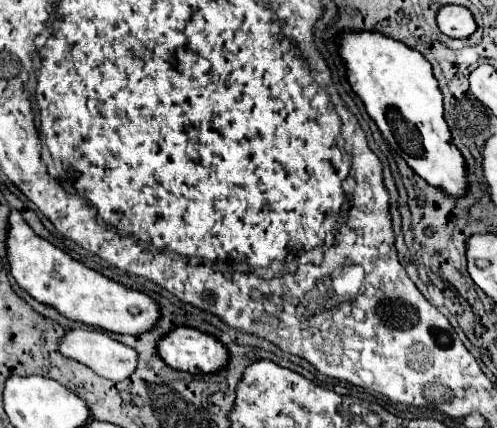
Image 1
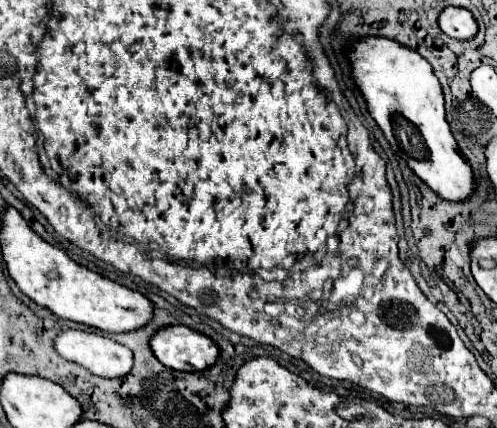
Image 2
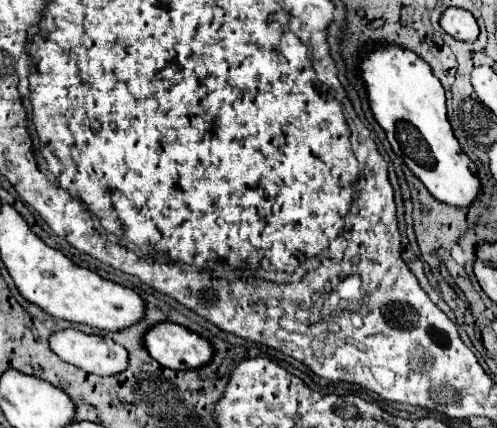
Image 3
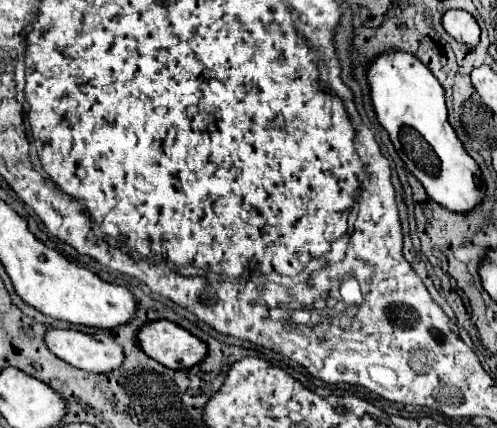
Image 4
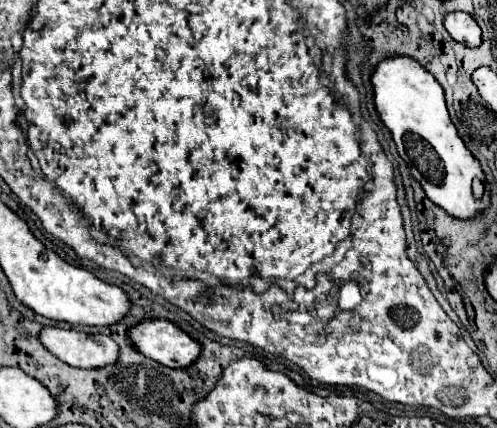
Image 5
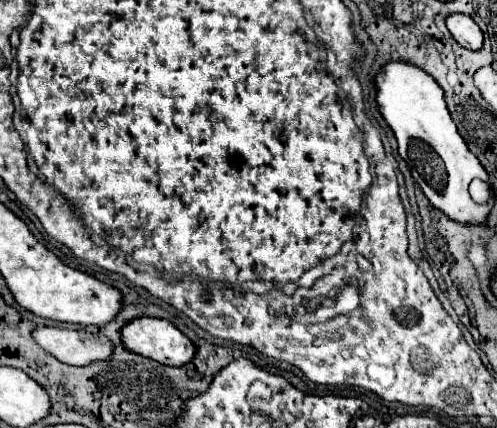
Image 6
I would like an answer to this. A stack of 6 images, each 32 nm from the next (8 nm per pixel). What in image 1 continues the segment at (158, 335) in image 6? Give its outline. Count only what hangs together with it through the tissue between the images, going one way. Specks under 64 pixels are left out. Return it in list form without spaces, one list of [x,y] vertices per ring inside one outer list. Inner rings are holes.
[[[188,326],[174,328],[164,336],[158,344],[158,352],[168,366],[190,374],[222,372],[230,362],[230,354],[220,340]]]

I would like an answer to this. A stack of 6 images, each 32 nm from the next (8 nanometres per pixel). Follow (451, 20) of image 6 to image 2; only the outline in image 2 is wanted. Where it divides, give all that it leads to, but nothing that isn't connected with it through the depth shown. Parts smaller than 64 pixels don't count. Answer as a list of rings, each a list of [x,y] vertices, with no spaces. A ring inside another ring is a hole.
[[[446,6],[438,16],[438,26],[444,34],[456,40],[470,40],[478,32],[472,12],[458,6]]]

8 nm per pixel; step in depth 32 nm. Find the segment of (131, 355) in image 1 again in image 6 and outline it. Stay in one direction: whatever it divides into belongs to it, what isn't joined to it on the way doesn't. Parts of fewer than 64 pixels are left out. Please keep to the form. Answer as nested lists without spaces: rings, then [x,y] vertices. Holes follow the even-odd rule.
[[[40,326],[34,332],[34,340],[60,362],[70,366],[88,366],[94,362],[106,362],[114,354],[114,344],[106,336],[86,334],[84,330],[48,328]]]

